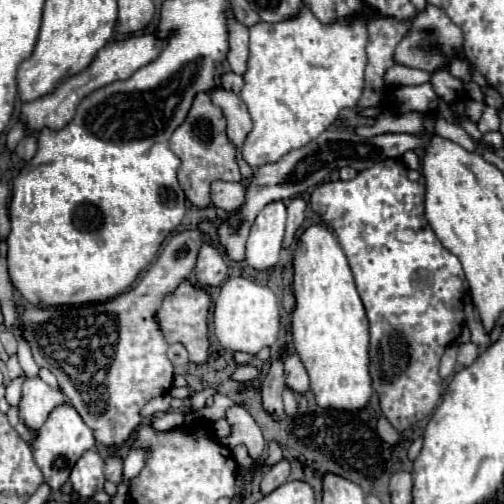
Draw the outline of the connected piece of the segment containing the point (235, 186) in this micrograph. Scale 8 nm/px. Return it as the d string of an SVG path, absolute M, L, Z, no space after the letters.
M214 182L212 184L212 202L216 208L234 212L244 202L244 186L240 182Z

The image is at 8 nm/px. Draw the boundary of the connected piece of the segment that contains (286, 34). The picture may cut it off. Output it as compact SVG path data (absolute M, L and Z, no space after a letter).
M302 4L302 8L292 20L288 18L276 24L258 22L250 28L250 58L240 98L248 106L250 118L254 122L254 128L242 148L242 156L252 168L276 162L290 150L306 146L308 142L318 138L318 134L322 134L340 116L344 108L352 110L358 106L364 90L368 44L366 24L368 18L364 18L364 14L354 14L354 18L350 18L348 22L334 20L322 24L318 22L318 18L314 18L308 4Z

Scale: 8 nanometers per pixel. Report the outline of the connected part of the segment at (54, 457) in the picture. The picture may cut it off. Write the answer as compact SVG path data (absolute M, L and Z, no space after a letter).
M68 402L56 406L50 412L48 420L44 422L44 426L40 428L40 436L34 440L34 460L40 466L46 484L52 490L58 490L68 480L70 470L74 468L74 464L78 462L78 458L86 450L96 450L92 430L82 422L80 414Z

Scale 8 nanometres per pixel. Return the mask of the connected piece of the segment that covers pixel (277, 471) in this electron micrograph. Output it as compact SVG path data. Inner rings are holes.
M280 460L280 462L274 464L274 466L270 468L270 472L264 476L262 486L260 486L262 494L268 494L268 492L272 492L274 488L278 488L280 484L284 484L284 482L288 480L288 476L290 476L290 462Z

